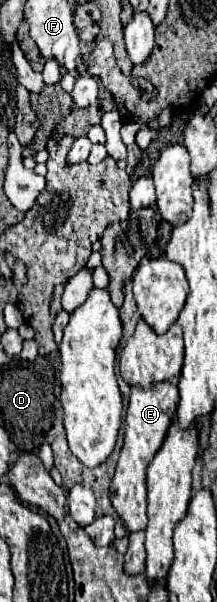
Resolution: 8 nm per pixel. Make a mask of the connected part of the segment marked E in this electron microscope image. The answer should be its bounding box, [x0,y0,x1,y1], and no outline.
[110,381,178,533]

